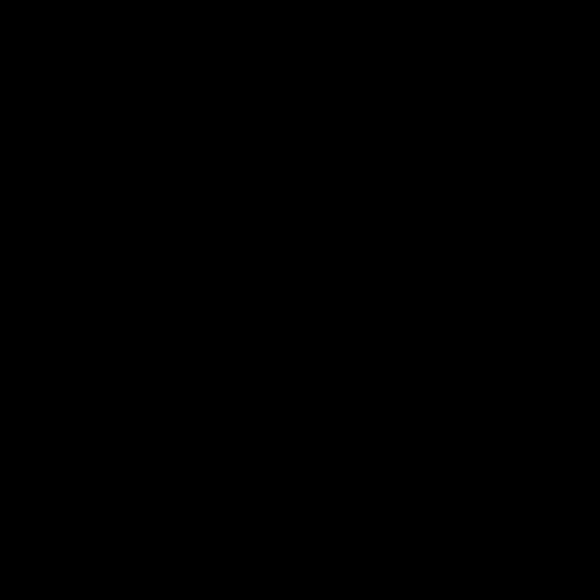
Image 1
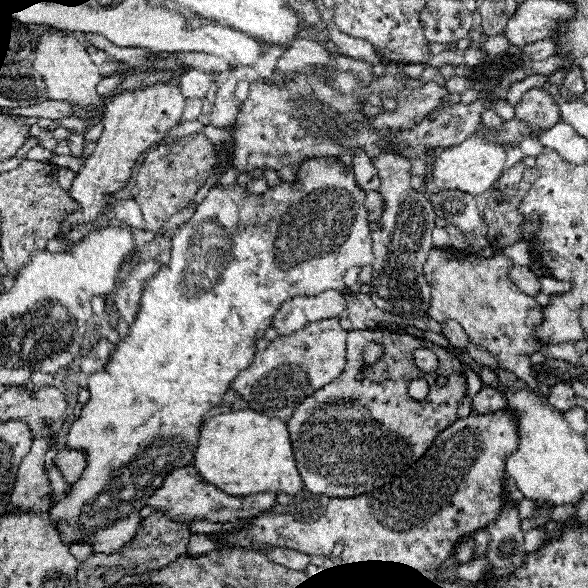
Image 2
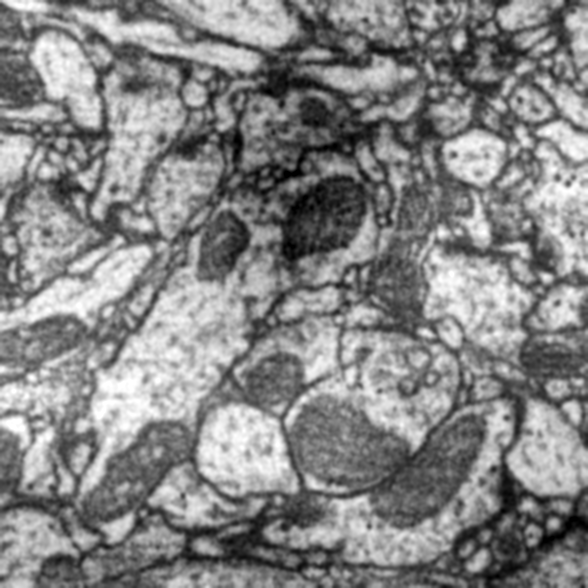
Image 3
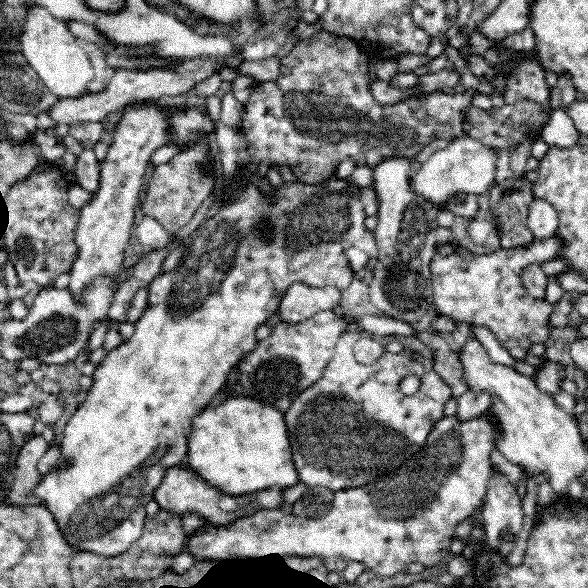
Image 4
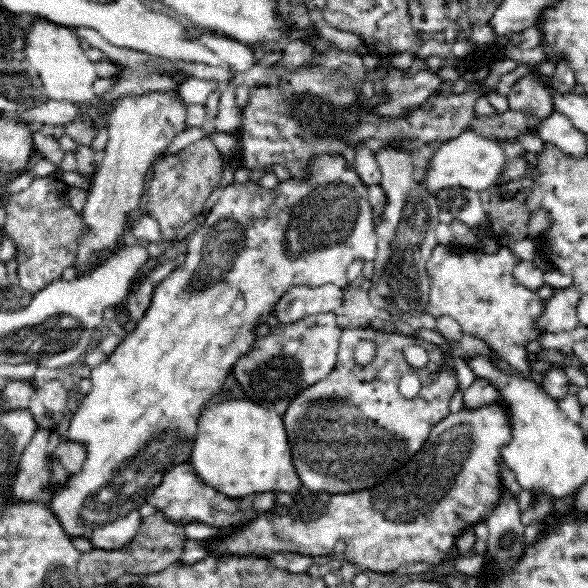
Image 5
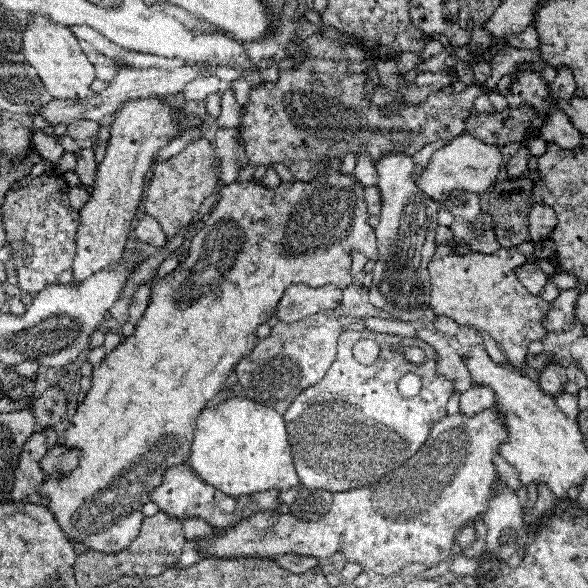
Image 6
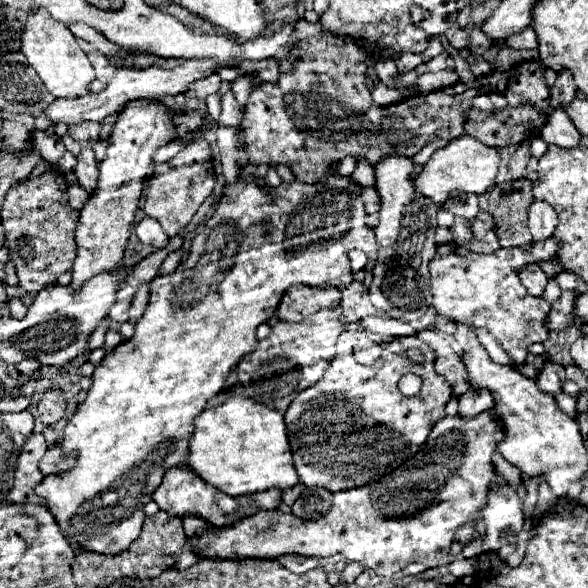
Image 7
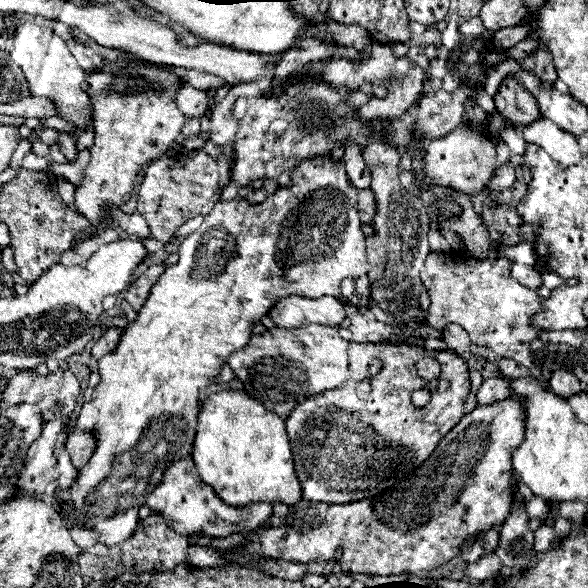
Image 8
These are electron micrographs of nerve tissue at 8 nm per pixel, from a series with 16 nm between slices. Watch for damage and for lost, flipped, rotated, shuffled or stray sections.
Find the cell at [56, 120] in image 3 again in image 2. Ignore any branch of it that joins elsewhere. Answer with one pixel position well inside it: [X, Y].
[54, 110]

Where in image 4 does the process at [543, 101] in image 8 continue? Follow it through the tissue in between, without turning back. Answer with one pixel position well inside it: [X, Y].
[587, 117]

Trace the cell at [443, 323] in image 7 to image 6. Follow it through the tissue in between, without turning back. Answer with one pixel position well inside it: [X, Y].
[443, 324]

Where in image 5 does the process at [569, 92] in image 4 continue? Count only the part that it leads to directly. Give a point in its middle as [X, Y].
[563, 82]

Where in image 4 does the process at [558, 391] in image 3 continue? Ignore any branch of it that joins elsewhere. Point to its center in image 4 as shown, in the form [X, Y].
[548, 378]

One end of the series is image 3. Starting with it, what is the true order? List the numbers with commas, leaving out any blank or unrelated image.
3, 8, 2, 5, 6, 7, 4

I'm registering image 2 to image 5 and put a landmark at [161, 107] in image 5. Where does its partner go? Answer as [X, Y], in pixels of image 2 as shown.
[160, 100]

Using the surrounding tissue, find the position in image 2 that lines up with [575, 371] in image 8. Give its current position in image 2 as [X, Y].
[574, 387]

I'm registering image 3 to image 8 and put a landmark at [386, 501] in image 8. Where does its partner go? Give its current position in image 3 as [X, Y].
[384, 493]

